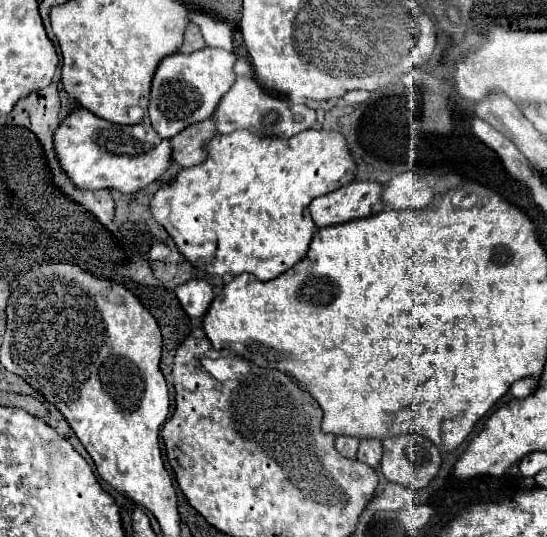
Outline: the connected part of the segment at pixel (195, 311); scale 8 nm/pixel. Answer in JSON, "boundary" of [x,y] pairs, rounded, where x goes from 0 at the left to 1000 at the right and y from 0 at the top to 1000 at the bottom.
{"boundary":[[[349,520],[342,527],[335,527],[327,538],[320,538],[324,557],[331,564],[331,572],[338,575],[338,583],[346,590],[360,590],[371,594],[386,561],[389,561],[389,538],[378,523],[371,520]]]}

